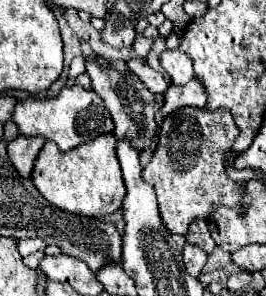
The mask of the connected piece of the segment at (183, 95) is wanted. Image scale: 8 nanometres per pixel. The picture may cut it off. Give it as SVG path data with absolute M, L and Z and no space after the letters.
M195 77L189 83L185 83L185 85L171 83L167 87L167 91L165 91L165 103L163 103L161 113L163 115L169 115L171 111L175 111L179 107L185 107L185 105L205 107L207 105L207 91L203 91L203 89L205 87Z

